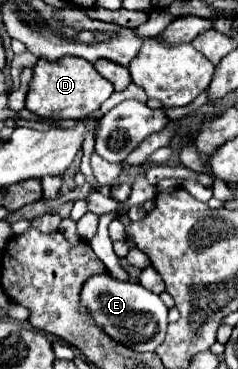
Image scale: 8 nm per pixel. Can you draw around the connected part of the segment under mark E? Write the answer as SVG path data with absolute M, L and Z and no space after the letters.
M105 271L89 277L89 281L83 283L79 301L81 307L85 307L87 313L93 317L93 321L99 323L103 333L119 341L121 345L127 345L135 351L155 351L165 341L167 307L157 293L151 293L139 283L119 281L109 271Z

